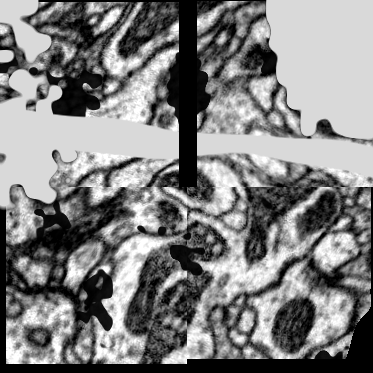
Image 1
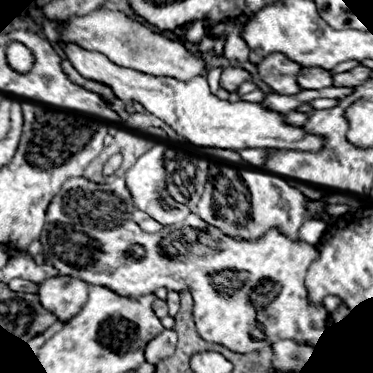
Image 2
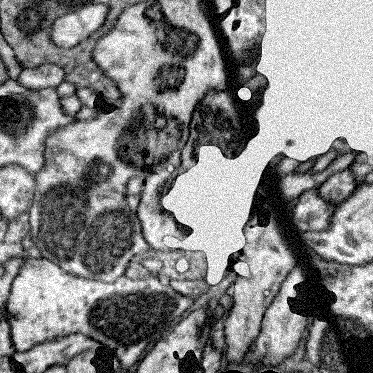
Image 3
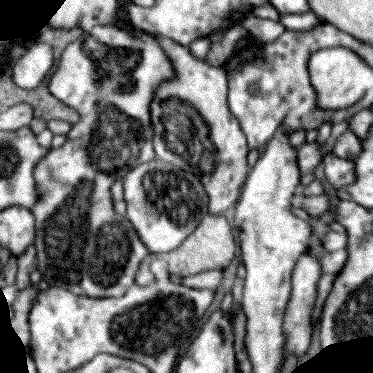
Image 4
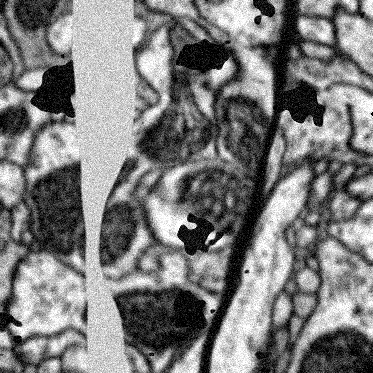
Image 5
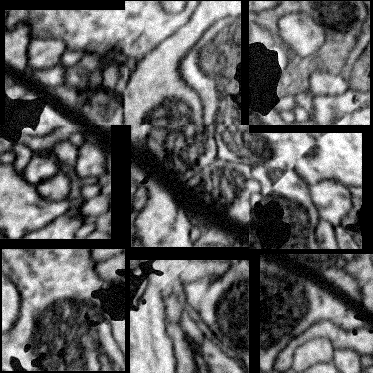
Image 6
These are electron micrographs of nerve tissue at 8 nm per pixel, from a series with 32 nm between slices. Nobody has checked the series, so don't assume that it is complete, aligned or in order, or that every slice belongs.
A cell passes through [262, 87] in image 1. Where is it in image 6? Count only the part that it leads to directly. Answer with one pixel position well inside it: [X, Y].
[198, 270]

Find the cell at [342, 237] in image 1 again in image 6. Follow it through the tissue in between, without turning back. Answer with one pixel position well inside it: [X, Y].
[331, 197]

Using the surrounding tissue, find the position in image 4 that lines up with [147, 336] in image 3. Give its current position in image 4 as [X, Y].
[174, 343]

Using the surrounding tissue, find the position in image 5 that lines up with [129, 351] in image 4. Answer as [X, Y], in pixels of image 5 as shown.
[131, 337]

